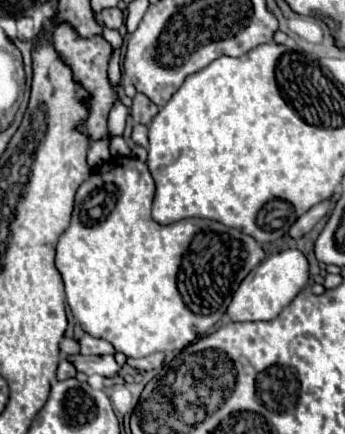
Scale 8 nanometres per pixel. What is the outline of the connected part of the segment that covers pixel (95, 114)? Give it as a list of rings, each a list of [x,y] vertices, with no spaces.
[[[71,26],[67,28],[57,28],[55,34],[53,34],[53,44],[55,44],[55,50],[61,54],[61,58],[71,66],[73,70],[73,78],[77,82],[81,82],[87,92],[89,92],[89,118],[85,122],[85,132],[89,134],[91,140],[99,140],[103,136],[107,136],[107,114],[117,98],[117,92],[111,88],[109,84],[109,78],[107,78],[107,62],[109,62],[109,56],[111,56],[111,46],[105,38],[101,36],[93,36],[93,38],[79,38]]]

